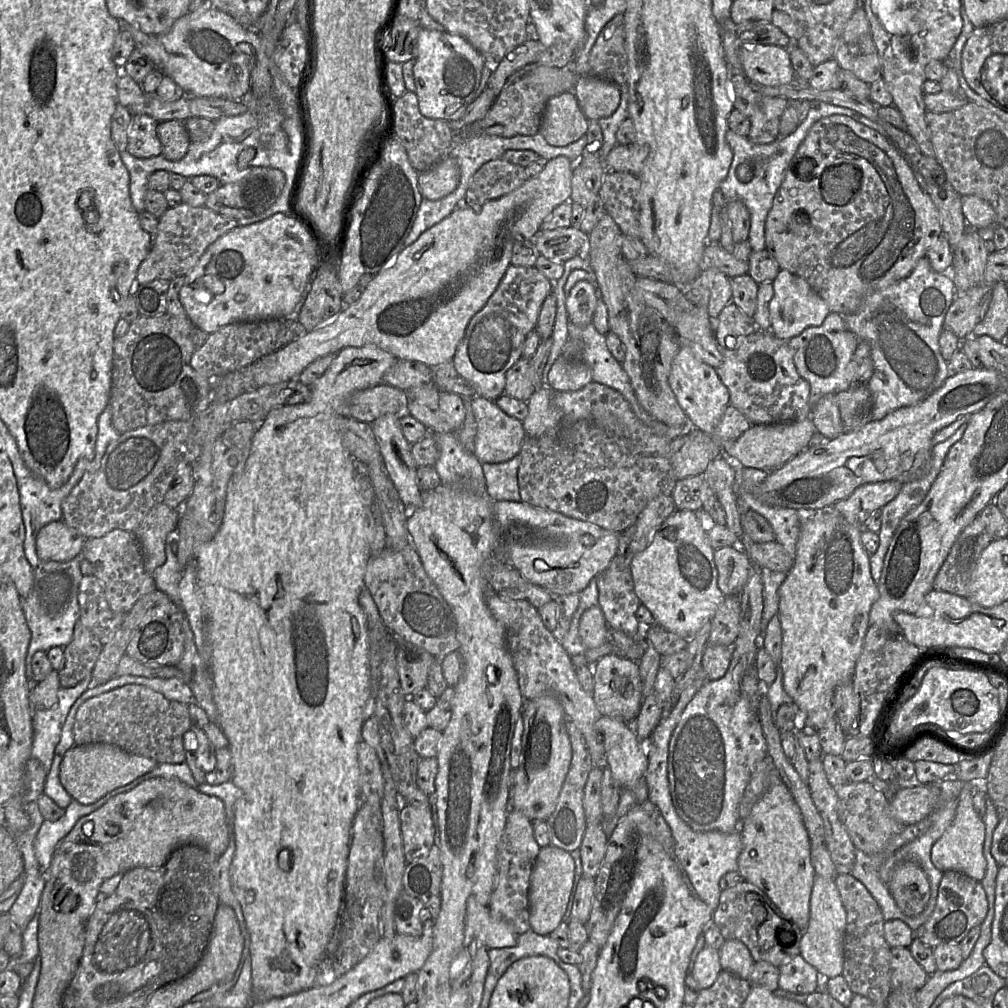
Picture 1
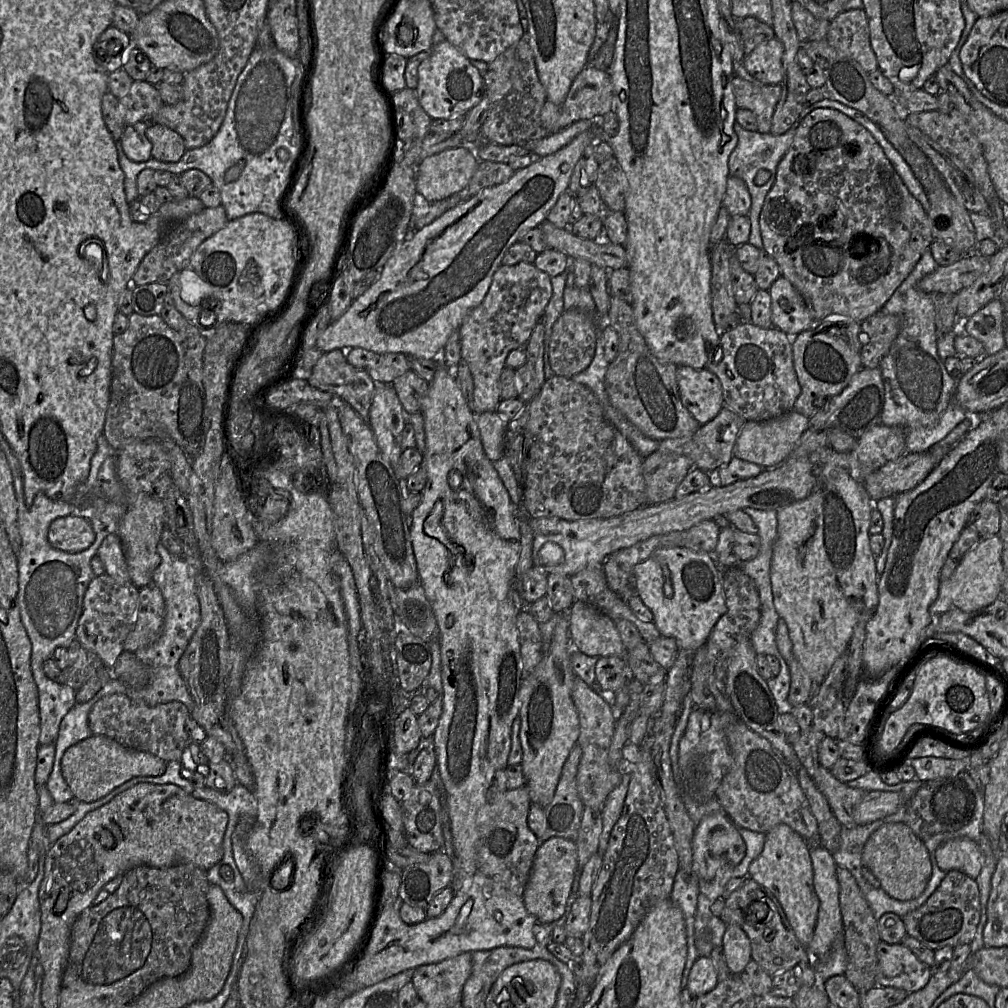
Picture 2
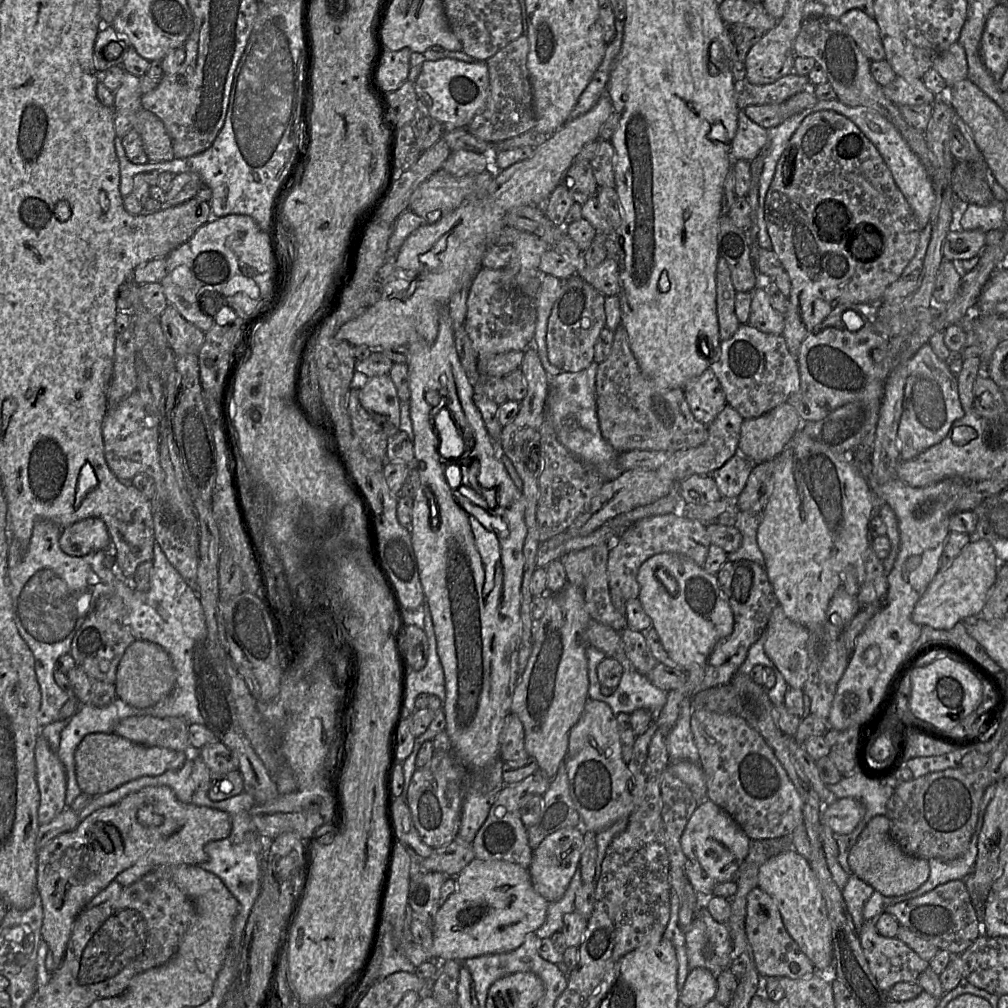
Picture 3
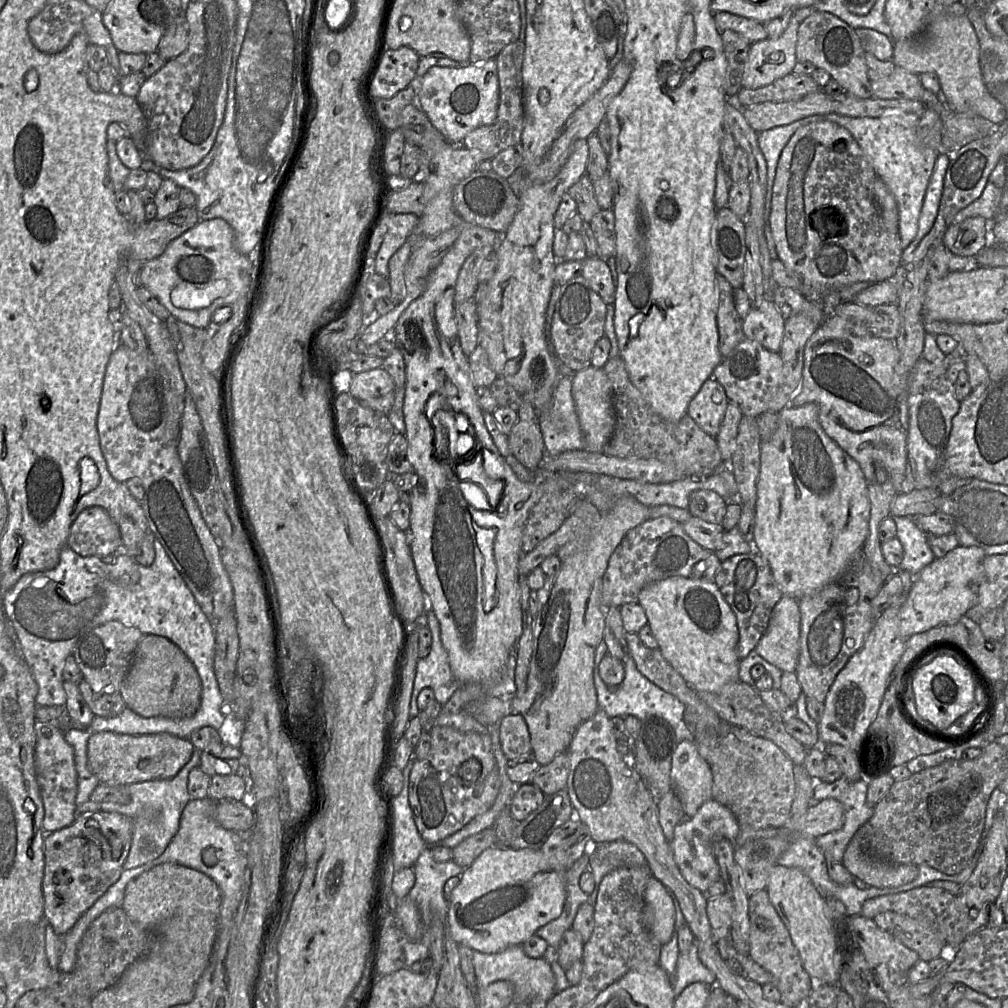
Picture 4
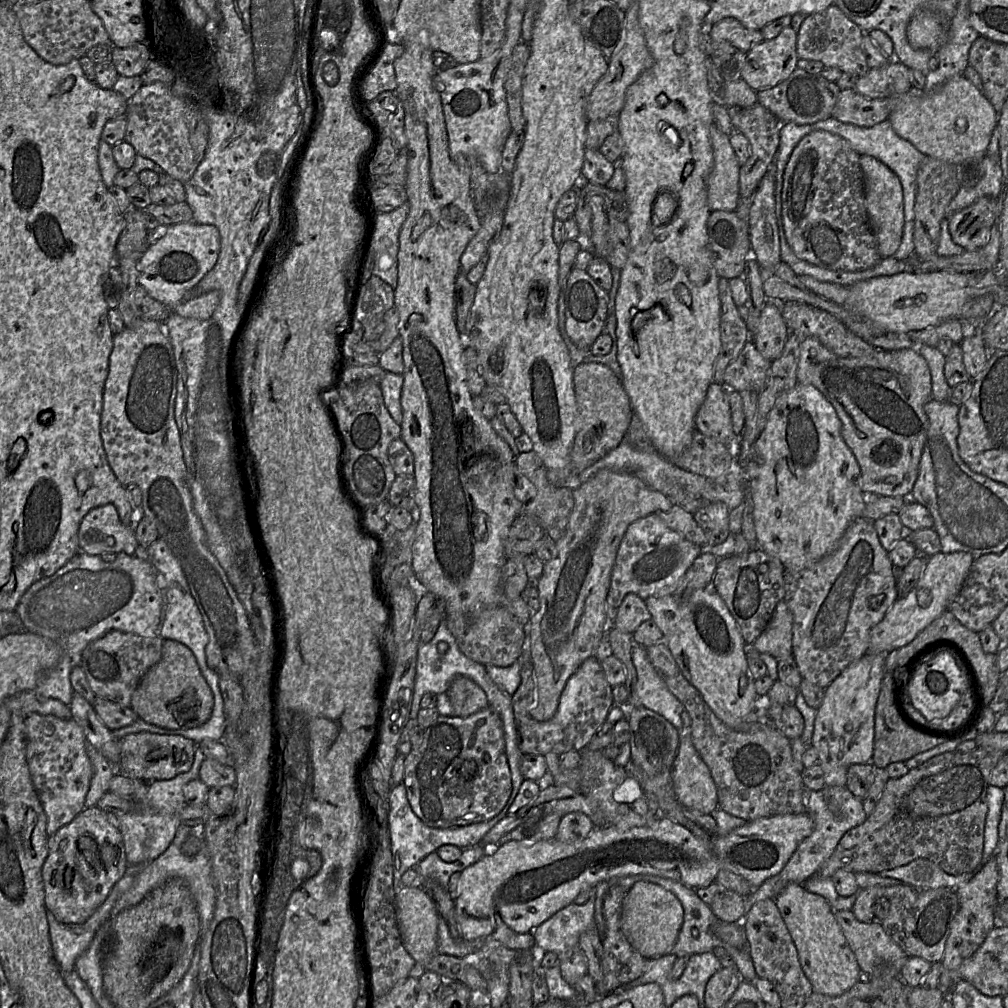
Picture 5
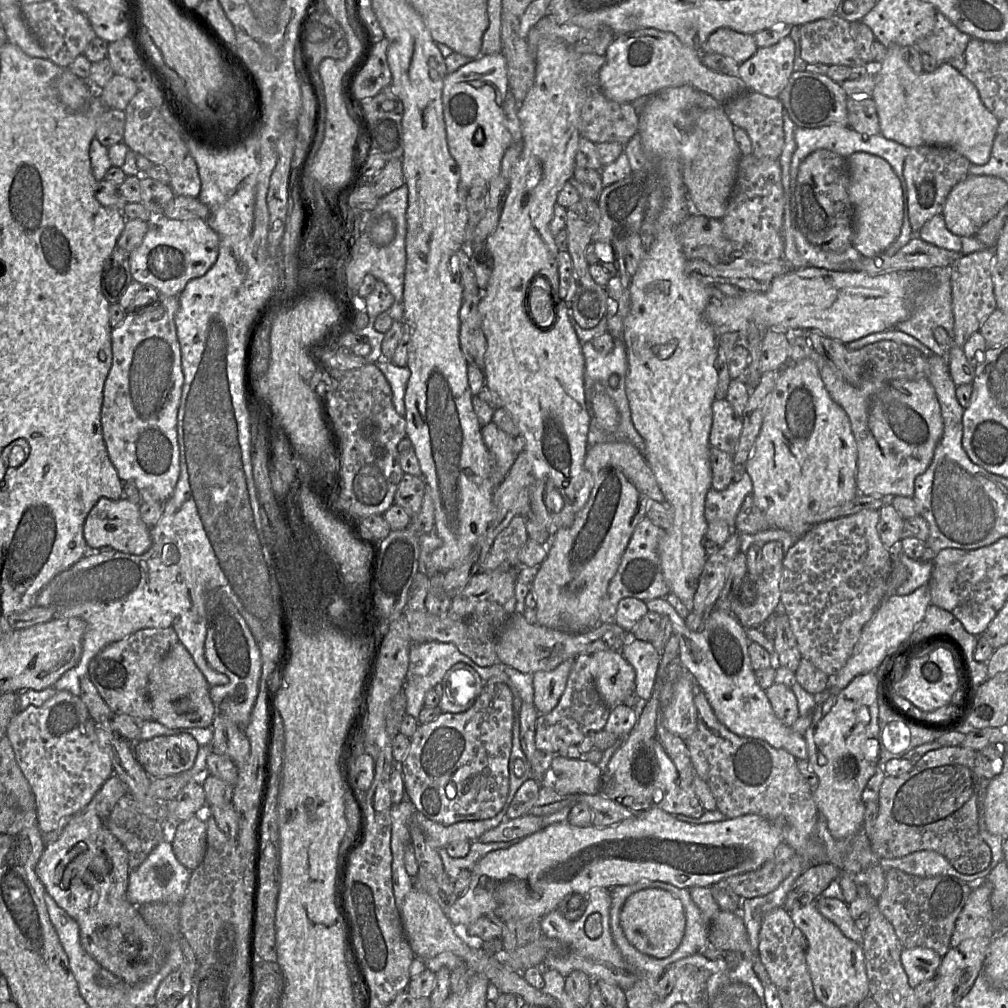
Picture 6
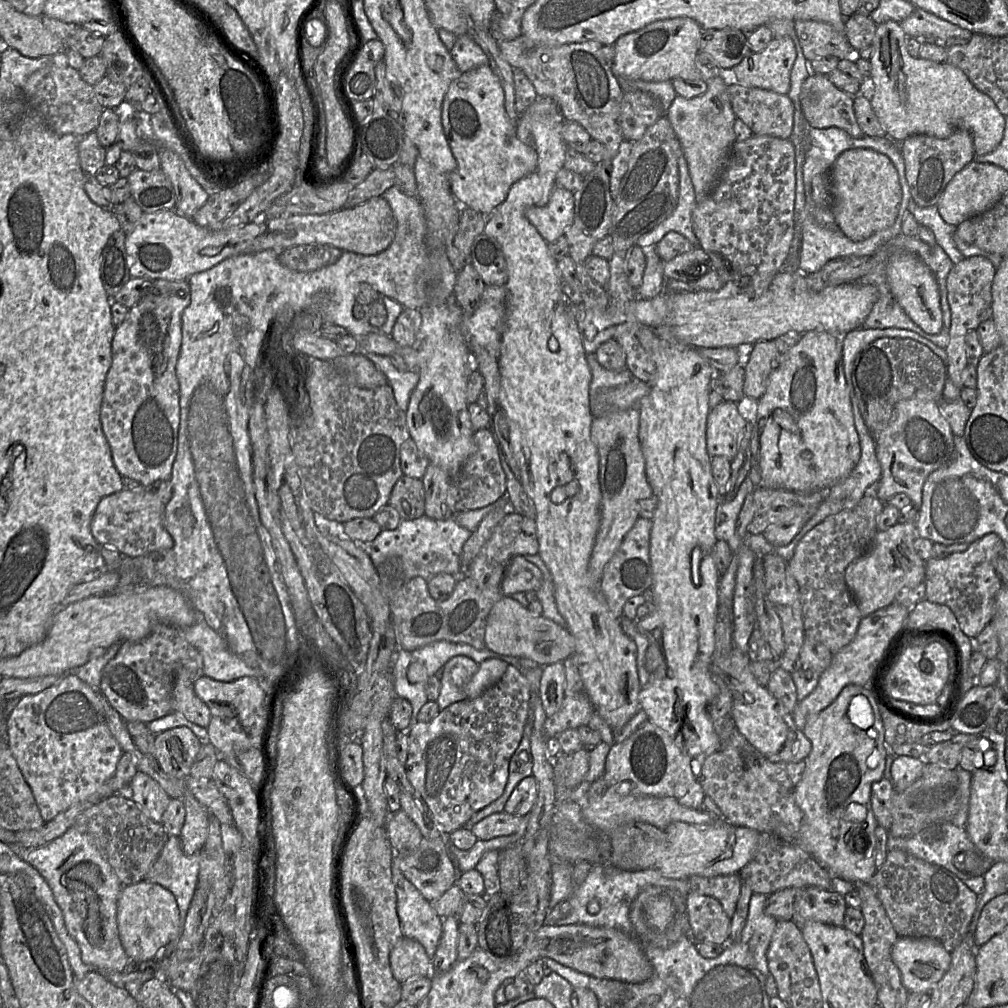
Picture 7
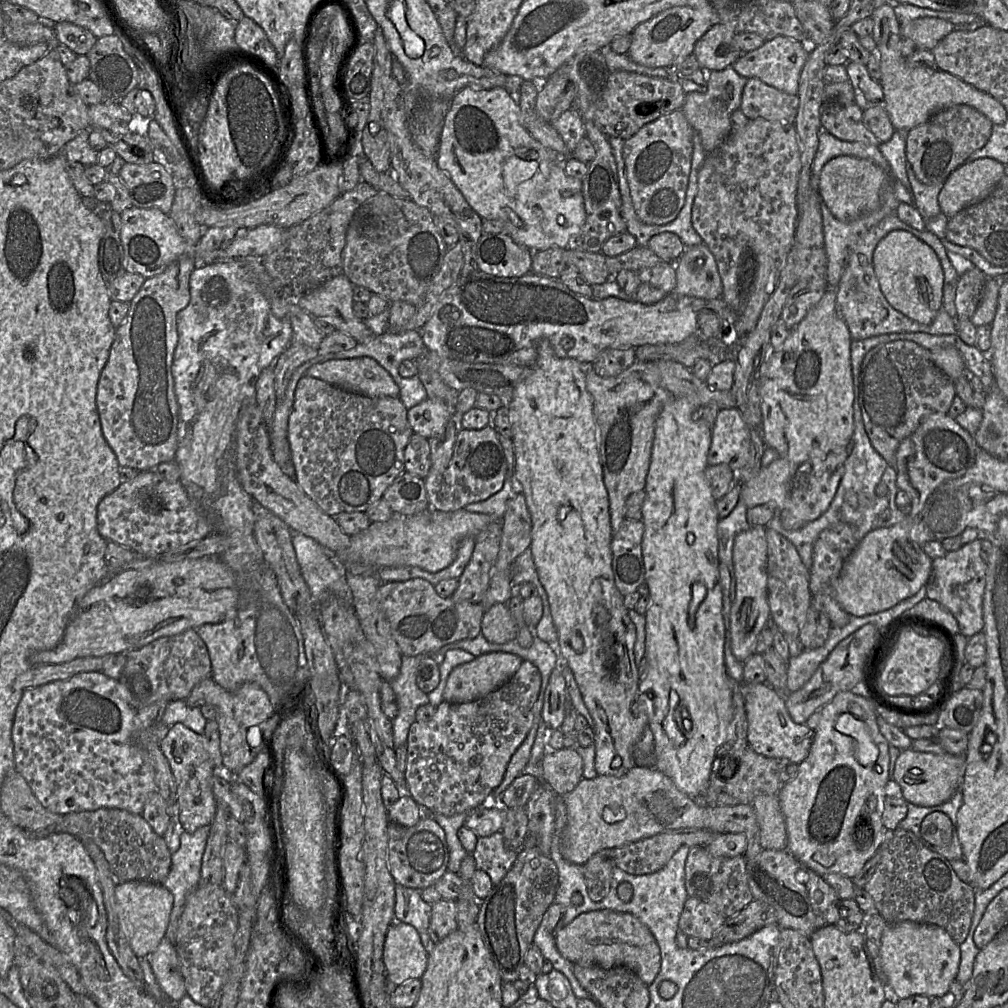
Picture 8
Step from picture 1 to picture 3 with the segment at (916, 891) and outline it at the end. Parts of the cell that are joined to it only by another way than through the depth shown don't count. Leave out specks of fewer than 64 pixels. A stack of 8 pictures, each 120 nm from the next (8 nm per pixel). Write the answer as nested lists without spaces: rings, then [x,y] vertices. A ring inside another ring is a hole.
[[[886,815],[874,816],[860,833],[848,856],[854,875],[885,896],[900,896],[918,889],[930,875],[929,859],[914,857],[902,851],[890,836]]]

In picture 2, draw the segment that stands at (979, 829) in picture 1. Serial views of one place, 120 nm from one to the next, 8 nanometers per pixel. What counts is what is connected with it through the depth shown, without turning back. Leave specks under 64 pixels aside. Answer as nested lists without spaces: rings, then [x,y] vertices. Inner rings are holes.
[[[956,838],[942,843],[935,851],[940,869],[958,870],[976,879],[982,869],[982,853],[976,841]]]

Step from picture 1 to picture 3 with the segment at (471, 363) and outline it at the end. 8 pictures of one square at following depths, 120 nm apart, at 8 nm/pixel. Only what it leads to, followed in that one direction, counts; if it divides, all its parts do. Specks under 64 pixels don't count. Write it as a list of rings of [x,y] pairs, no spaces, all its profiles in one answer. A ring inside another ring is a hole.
[[[481,267],[472,281],[467,299],[465,331],[476,352],[477,377],[473,385],[473,401],[479,409],[485,427],[494,442],[501,443],[502,426],[498,420],[499,405],[487,396],[484,381],[485,367],[493,356],[508,351],[525,351],[534,344],[537,322],[535,297],[523,293],[518,287],[513,272],[507,267],[489,269]]]

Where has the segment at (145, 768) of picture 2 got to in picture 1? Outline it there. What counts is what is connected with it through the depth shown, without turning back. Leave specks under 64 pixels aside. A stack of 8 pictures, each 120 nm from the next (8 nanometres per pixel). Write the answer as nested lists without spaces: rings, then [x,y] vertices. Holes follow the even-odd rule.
[[[110,744],[74,745],[65,753],[59,775],[61,784],[74,800],[90,805],[114,789],[151,772],[157,764],[153,759],[126,752]]]

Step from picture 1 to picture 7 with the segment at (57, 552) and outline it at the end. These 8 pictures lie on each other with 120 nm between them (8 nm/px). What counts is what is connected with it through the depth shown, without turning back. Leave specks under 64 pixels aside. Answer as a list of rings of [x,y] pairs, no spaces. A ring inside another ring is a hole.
[[[148,488],[126,490],[102,498],[91,520],[91,533],[102,546],[117,549],[123,556],[138,557],[154,551],[171,549],[172,536],[164,526],[163,504]]]

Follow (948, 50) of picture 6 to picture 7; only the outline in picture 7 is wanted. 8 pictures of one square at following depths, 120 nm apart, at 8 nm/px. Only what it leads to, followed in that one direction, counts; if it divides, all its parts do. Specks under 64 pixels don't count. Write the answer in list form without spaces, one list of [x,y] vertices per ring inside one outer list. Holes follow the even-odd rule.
[[[918,7],[900,25],[907,37],[933,41],[946,47],[966,44],[974,34]]]

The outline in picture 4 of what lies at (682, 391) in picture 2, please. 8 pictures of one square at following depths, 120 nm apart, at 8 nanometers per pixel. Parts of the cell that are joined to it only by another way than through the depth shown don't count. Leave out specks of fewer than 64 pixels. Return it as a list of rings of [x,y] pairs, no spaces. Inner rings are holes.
[[[713,377],[707,379],[688,406],[687,414],[711,437],[716,438],[729,399],[724,387]]]

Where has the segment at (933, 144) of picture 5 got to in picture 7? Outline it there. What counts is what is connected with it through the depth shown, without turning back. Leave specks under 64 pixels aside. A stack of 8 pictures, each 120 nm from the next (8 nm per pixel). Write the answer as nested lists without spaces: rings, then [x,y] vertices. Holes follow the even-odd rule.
[[[887,21],[877,25],[870,58],[871,76],[862,93],[871,101],[874,112],[888,137],[902,143],[907,137],[923,134],[947,138],[958,129],[967,130],[973,138],[975,157],[992,152],[1000,143],[1005,129],[1005,116],[991,97],[978,90],[967,75],[947,62],[932,62],[910,56],[906,48],[906,34],[901,25]]]

